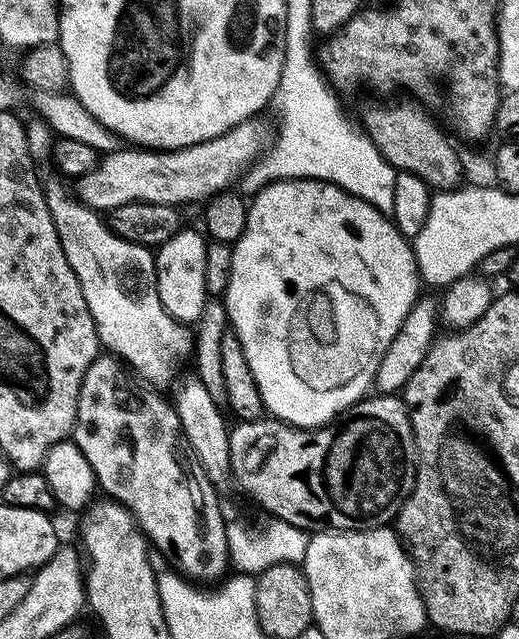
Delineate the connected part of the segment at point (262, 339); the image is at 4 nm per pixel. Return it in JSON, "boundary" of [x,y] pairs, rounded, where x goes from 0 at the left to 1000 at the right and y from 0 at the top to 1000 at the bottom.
{"boundary":[[[539,280],[536,286],[518,286],[501,299],[489,300],[476,326],[472,365],[464,365],[464,371],[449,385],[449,421],[434,457],[437,498],[453,526],[464,534],[464,546],[472,552],[472,565],[480,565],[487,596],[495,596],[509,645],[520,654],[555,662],[559,668],[597,671],[636,662],[717,610],[742,546],[750,546],[788,484],[800,476],[802,468],[809,466],[811,438],[798,385],[767,362],[744,335],[705,318],[696,308],[617,280]]]}

